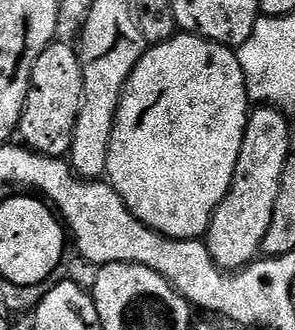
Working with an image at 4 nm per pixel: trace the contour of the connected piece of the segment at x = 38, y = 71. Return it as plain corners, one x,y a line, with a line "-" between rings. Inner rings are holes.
62,39
55,40
53,45
42,52
40,59
36,59
36,67
32,67
26,109
18,124
21,144
46,157
65,158
72,147
83,95
84,75
79,50
75,46
73,49
72,46
65,45

